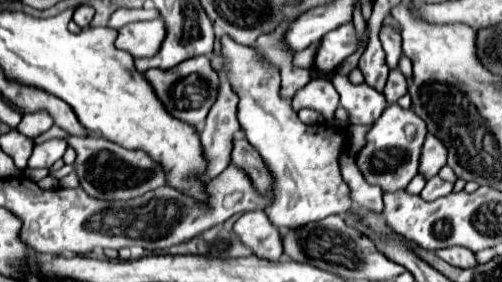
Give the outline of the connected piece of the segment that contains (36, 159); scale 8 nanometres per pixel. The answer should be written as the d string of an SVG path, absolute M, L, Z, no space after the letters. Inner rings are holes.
M48 139L40 145L34 145L28 167L32 167L32 169L38 169L38 167L50 169L58 159L62 159L66 147L68 147L66 139Z

